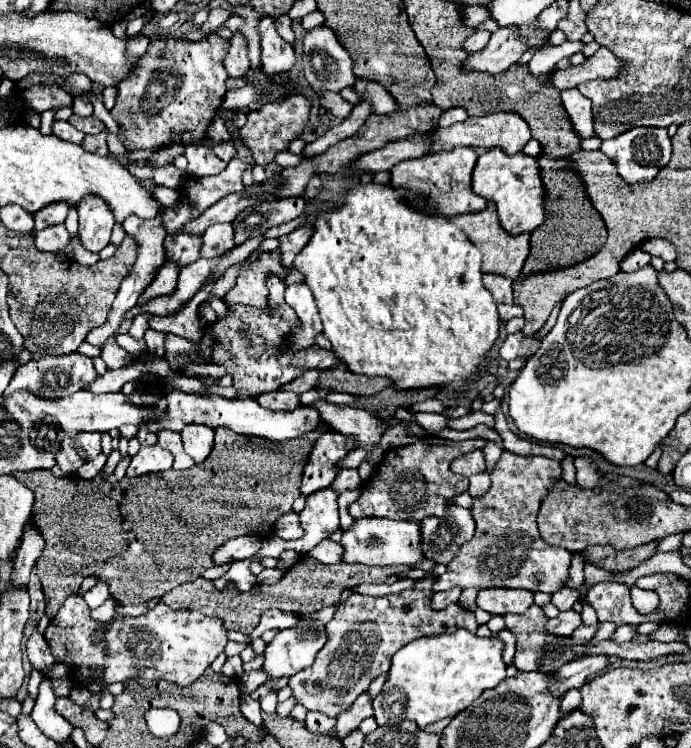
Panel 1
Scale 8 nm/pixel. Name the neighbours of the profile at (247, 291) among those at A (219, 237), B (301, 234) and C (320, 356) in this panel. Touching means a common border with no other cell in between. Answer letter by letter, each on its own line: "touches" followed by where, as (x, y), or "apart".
A: apart
B: touches (280, 260)
C: touches (266, 297)

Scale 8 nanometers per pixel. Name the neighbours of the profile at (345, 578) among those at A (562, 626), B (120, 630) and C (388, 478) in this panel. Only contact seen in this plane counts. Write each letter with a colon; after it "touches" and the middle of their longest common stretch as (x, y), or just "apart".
A: apart
B: touches (197, 611)
C: apart

